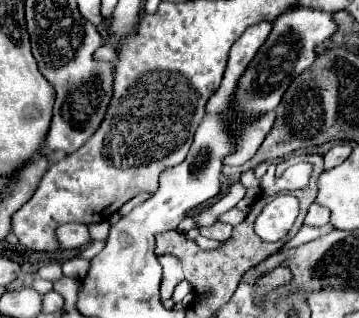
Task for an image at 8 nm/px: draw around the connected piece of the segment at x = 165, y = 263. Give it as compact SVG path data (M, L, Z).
M159 254L159 264L163 268L163 278L161 278L161 298L167 300L173 294L173 288L183 280L183 270L181 262L173 258L171 254Z

